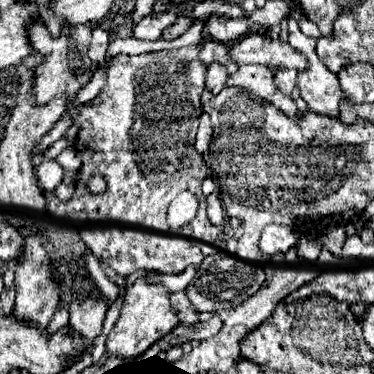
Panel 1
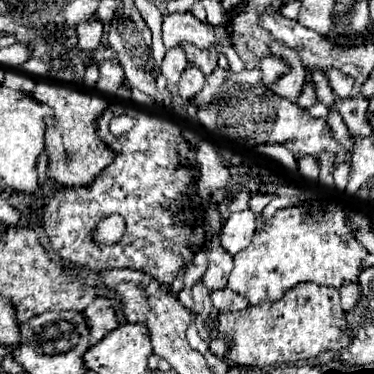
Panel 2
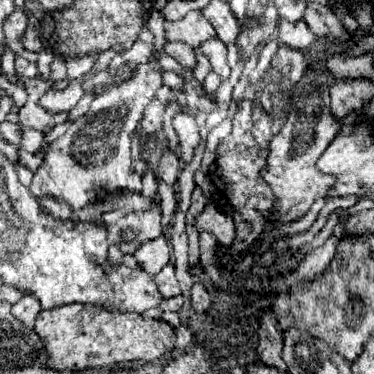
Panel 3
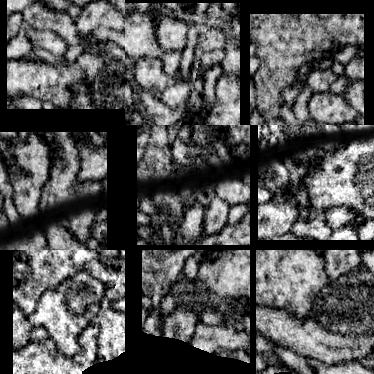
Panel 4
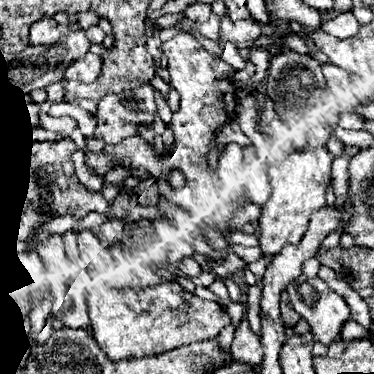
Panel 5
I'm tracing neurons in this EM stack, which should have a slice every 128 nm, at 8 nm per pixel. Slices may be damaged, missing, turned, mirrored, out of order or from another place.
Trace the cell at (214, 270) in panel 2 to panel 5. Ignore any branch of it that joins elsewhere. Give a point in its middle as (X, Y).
(188, 268)

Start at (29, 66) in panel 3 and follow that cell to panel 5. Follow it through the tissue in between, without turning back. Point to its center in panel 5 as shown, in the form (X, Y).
(46, 32)

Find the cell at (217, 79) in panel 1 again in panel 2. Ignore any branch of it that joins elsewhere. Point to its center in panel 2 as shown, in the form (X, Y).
(191, 83)

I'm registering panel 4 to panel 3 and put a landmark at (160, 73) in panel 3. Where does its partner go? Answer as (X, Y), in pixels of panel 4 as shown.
(228, 72)

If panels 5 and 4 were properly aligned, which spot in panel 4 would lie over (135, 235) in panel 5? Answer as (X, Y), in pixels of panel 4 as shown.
(280, 183)

